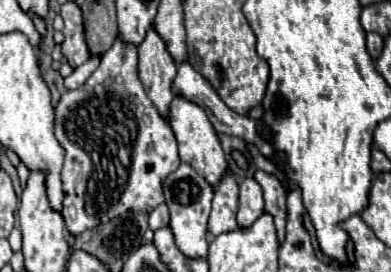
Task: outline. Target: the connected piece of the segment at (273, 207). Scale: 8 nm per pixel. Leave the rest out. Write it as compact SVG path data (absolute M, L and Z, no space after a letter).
M256 170L254 178L262 186L262 190L264 190L266 212L274 218L278 240L282 244L284 234L286 234L286 214L288 214L288 210L286 210L286 192L284 192L282 184L278 182L278 178L274 178L272 174L266 174L262 170Z

